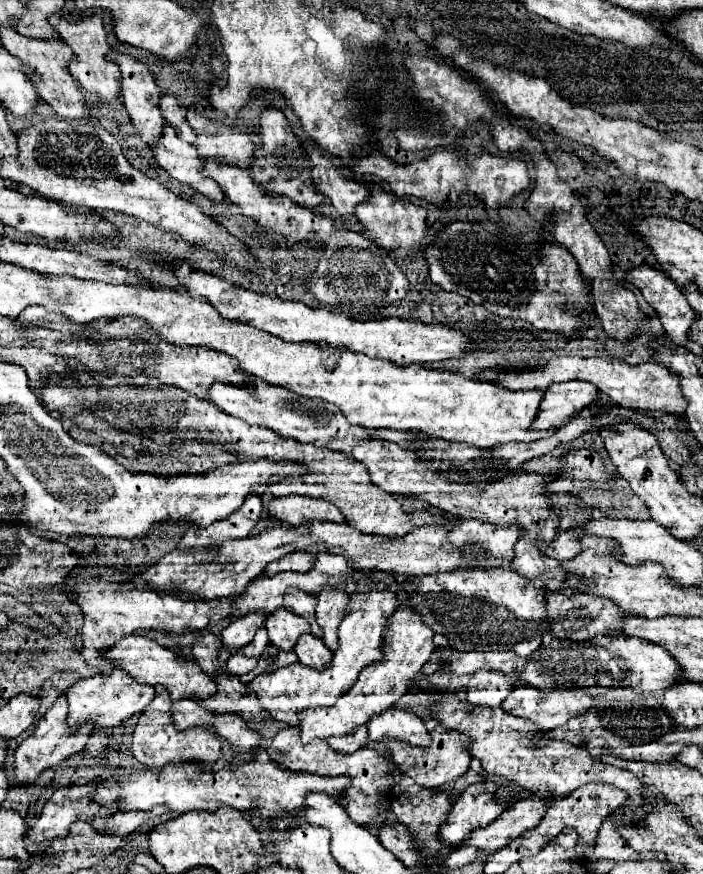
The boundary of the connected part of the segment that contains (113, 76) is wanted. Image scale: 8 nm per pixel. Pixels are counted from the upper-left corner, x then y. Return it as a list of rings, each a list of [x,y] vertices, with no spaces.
[[[51,15],[49,23],[53,25],[53,29],[57,29],[59,37],[73,49],[75,59],[69,63],[69,73],[73,75],[75,81],[79,81],[87,91],[99,95],[101,99],[115,99],[119,95],[119,79],[121,79],[121,71],[115,63],[105,59],[105,49],[109,49],[107,37],[105,37],[105,27],[101,23],[99,17],[91,17],[85,21],[77,21],[77,23],[69,23],[59,15]]]

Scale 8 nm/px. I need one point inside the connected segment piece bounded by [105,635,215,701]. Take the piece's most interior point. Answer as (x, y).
(148, 663)

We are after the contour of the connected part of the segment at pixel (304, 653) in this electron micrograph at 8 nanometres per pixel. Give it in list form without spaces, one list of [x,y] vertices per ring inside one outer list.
[[[311,633],[301,635],[301,639],[295,645],[295,653],[299,657],[299,663],[317,671],[323,671],[325,667],[329,667],[333,653],[323,645],[321,639],[313,637]]]

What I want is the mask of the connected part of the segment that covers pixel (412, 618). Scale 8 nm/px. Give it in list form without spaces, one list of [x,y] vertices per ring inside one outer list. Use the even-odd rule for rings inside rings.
[[[397,605],[397,611],[389,617],[389,627],[385,629],[383,639],[383,657],[369,667],[365,667],[357,681],[335,701],[331,707],[317,707],[317,709],[303,709],[299,713],[299,731],[301,741],[309,743],[313,739],[329,739],[329,737],[341,737],[353,733],[359,725],[365,725],[373,715],[379,715],[381,711],[395,705],[395,701],[407,693],[407,685],[411,679],[415,679],[421,671],[421,667],[429,661],[435,643],[435,633],[429,629],[429,625],[413,611],[413,607],[401,607]]]

